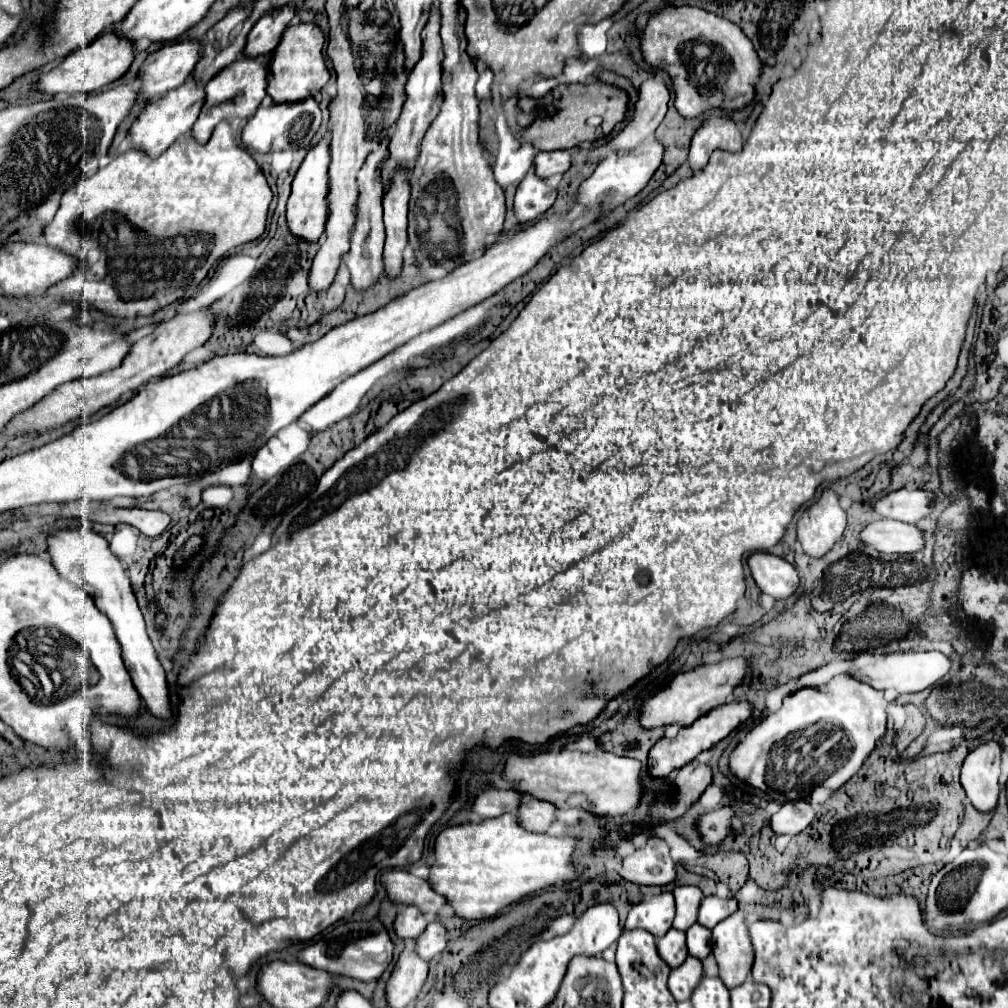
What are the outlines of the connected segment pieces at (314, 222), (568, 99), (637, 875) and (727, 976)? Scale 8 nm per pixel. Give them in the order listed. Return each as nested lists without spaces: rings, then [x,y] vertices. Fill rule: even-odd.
[[[329,136],[321,138],[319,144],[315,144],[303,164],[299,166],[295,180],[293,180],[293,190],[287,202],[287,222],[289,222],[289,230],[299,236],[305,238],[307,242],[317,242],[325,230],[325,222],[329,216],[329,164],[331,164],[331,150],[329,150]]]
[[[593,82],[587,86],[585,84],[559,84],[541,100],[523,98],[519,102],[519,108],[525,112],[535,110],[537,106],[555,106],[557,112],[553,116],[535,120],[535,124],[529,126],[525,132],[513,132],[513,134],[521,142],[531,140],[537,150],[553,150],[553,152],[539,152],[535,156],[535,170],[539,172],[539,176],[549,178],[553,174],[563,174],[569,170],[569,166],[571,166],[571,154],[567,152],[569,148],[575,148],[581,142],[595,142],[595,140],[607,138],[613,132],[613,128],[625,120],[627,104],[629,104],[627,92],[613,84],[605,84],[605,82]],[[591,116],[605,116],[605,122],[597,128],[589,126],[587,118],[591,118]]]
[[[649,838],[645,848],[635,850],[623,860],[619,874],[629,882],[645,886],[675,882],[675,862],[669,856],[669,844],[661,838]]]
[[[741,912],[731,914],[713,928],[713,956],[727,988],[735,988],[747,980],[753,964],[753,948]]]

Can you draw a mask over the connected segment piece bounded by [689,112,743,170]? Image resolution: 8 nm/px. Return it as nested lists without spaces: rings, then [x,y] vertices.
[[[717,112],[711,118],[707,118],[705,124],[695,132],[689,150],[689,164],[693,170],[701,170],[715,148],[739,150],[741,146],[743,138],[733,118]]]

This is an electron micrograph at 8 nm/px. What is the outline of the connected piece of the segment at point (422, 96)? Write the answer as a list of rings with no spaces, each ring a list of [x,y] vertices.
[[[431,4],[429,10],[429,18],[427,24],[421,32],[423,36],[423,56],[421,60],[415,64],[407,84],[405,84],[405,92],[407,92],[407,100],[403,104],[403,112],[395,124],[395,136],[391,136],[391,152],[389,152],[389,160],[383,168],[383,182],[387,188],[387,168],[391,168],[391,160],[415,160],[419,154],[419,144],[427,132],[427,128],[431,126],[431,122],[435,120],[435,116],[441,110],[443,104],[443,88],[441,88],[441,74],[443,74],[443,42],[439,38],[439,30],[441,30],[441,14],[437,4]]]

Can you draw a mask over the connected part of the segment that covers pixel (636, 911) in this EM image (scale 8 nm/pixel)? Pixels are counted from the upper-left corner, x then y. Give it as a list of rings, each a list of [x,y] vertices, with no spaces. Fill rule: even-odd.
[[[663,892],[649,900],[635,904],[627,916],[625,928],[643,928],[655,938],[661,938],[671,928],[675,917],[675,900],[672,892]]]

